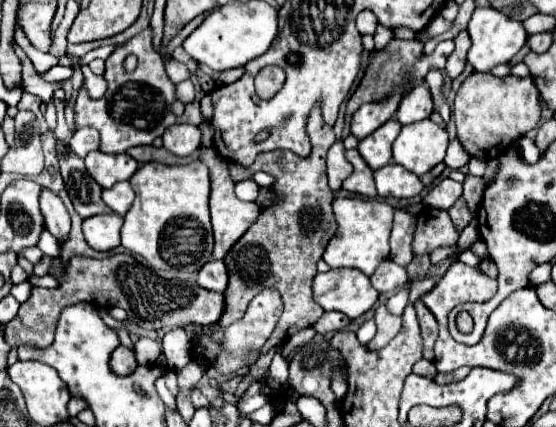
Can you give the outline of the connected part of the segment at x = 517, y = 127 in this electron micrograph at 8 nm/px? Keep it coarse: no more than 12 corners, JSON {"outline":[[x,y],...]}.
{"outline":[[470,74],[456,92],[464,150],[494,160],[540,121],[533,78]]}

